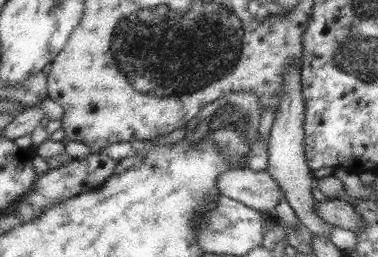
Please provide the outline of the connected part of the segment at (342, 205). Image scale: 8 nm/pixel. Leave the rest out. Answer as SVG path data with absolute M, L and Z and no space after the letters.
M336 199L327 200L314 203L314 212L328 225L339 226L353 233L362 229L359 212L354 209L354 204Z

